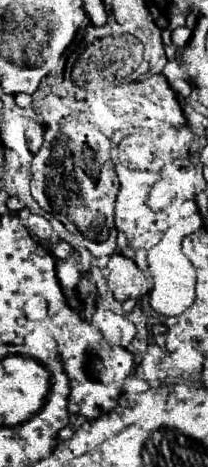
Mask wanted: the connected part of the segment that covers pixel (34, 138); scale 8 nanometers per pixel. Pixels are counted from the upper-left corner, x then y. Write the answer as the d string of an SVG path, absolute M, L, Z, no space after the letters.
M31 122L29 130L27 130L27 146L29 146L29 150L35 152L41 146L41 134L43 134L43 128L39 124Z

